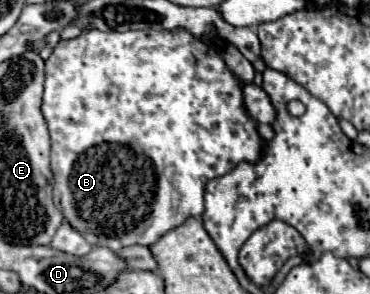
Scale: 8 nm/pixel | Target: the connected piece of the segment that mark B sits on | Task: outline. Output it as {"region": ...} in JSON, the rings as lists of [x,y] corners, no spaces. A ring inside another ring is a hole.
{"region":[[[145,29],[145,31],[83,31],[77,39],[59,41],[53,49],[51,57],[45,61],[45,93],[43,93],[43,105],[41,105],[43,117],[49,127],[51,135],[51,171],[53,171],[53,197],[57,207],[61,207],[61,213],[65,221],[79,231],[91,245],[107,247],[113,251],[119,251],[129,245],[153,245],[157,243],[165,233],[173,231],[175,227],[183,225],[189,217],[201,217],[205,211],[205,185],[217,177],[215,163],[217,159],[229,159],[231,167],[235,167],[241,161],[255,163],[263,157],[265,147],[263,139],[257,131],[257,121],[249,115],[249,111],[243,105],[243,87],[237,75],[229,71],[225,65],[221,51],[187,33],[185,29]]]}

